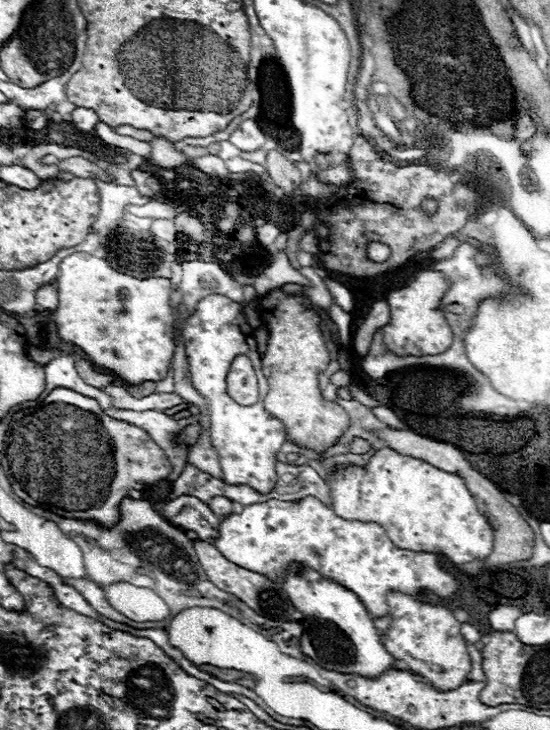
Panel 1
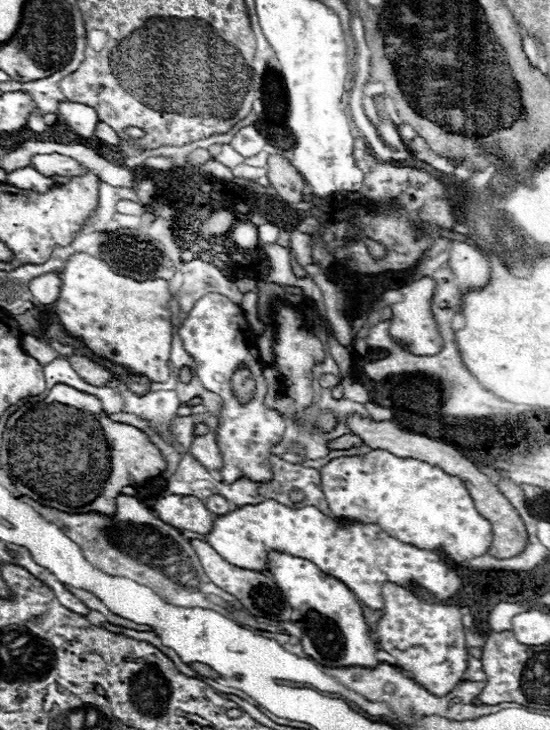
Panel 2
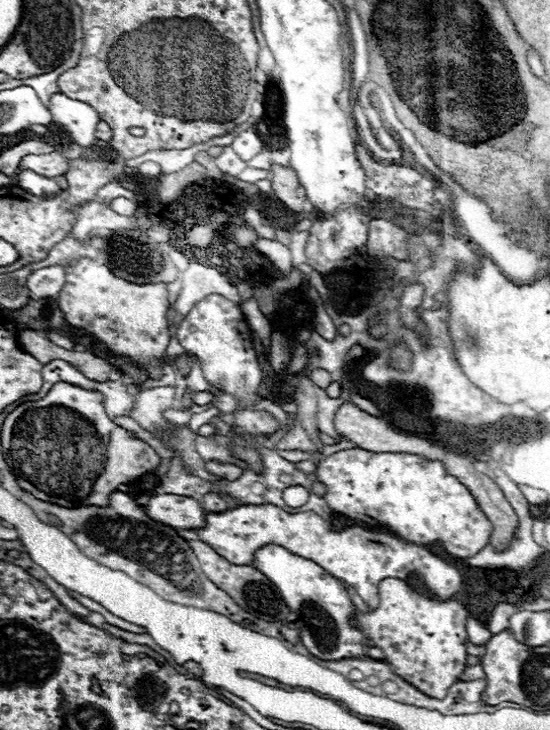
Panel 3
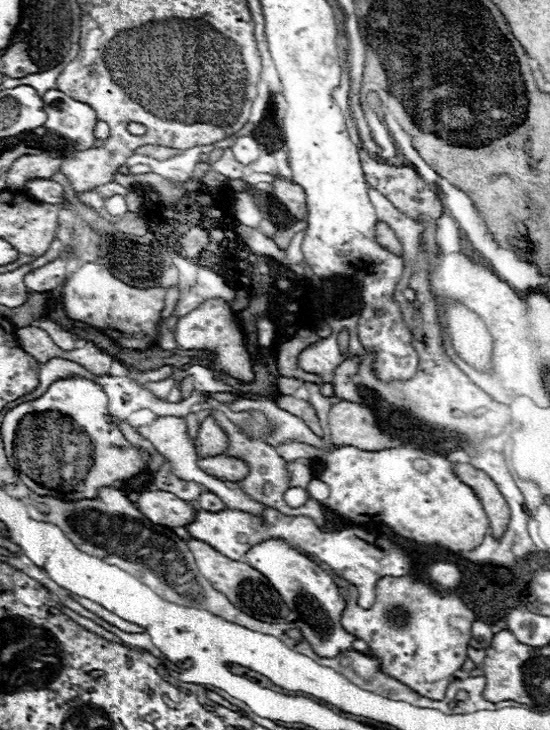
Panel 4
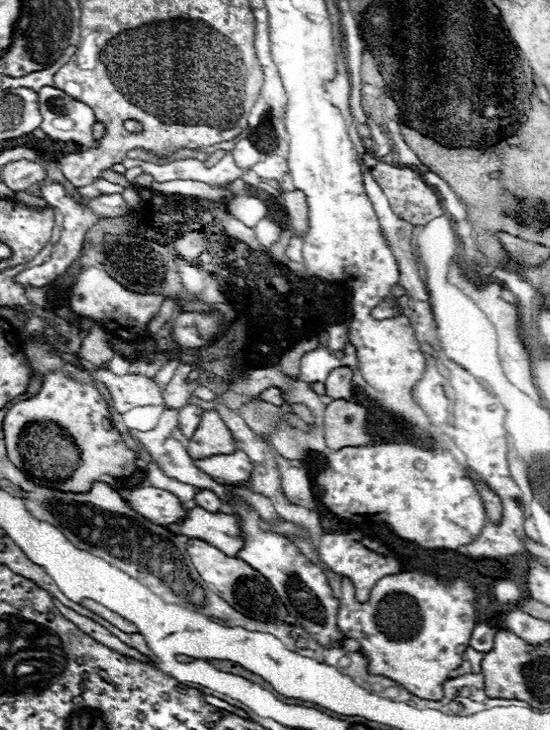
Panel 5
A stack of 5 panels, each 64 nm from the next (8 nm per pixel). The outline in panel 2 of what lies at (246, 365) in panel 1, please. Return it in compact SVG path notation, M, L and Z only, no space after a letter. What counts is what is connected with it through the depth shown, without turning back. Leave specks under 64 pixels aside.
M246 368L238 370L238 372L232 376L232 388L234 388L234 392L236 392L242 400L250 400L252 390L254 390L252 374L250 374Z

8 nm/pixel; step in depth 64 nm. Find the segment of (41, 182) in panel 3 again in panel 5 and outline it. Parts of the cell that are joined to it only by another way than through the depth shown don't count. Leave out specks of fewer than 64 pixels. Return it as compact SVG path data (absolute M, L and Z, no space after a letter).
M50 184L50 186L42 188L42 198L64 216L62 230L60 230L62 234L54 242L52 256L50 256L48 262L40 264L40 266L34 266L34 268L28 268L14 278L14 282L22 284L22 286L46 286L48 282L54 282L78 258L78 254L82 250L82 244L84 244L84 238L86 238L86 232L94 226L94 222L98 222L100 218L120 218L126 212L126 202L122 200L120 194L100 194L98 198L82 198L84 202L78 202L68 194L68 190L64 186Z

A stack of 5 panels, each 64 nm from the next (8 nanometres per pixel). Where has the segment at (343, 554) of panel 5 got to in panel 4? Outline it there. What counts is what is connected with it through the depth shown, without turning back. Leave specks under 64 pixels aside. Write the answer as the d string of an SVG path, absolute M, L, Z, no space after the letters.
M268 508L262 518L242 512L242 510L222 510L222 512L196 510L194 522L190 522L186 526L186 530L192 538L208 542L214 550L220 550L220 554L224 554L232 560L240 560L240 562L244 562L244 554L254 544L258 544L266 538L282 538L290 546L302 548L304 554L316 556L336 576L354 584L358 588L358 594L360 594L358 604L362 608L368 608L374 604L374 586L380 578L404 576L410 572L410 566L412 566L412 558L386 538L370 536L368 532L360 532L356 528L342 530L342 532L322 532L314 526L314 522L310 518L304 518L304 516L290 518L290 516L280 514L274 508Z

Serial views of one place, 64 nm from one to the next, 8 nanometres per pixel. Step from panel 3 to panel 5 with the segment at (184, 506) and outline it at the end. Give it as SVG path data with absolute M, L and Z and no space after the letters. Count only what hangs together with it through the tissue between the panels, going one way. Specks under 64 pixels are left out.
M136 486L132 490L118 490L118 494L130 504L132 510L136 510L152 524L168 526L180 522L186 514L184 504L174 494L160 488Z

